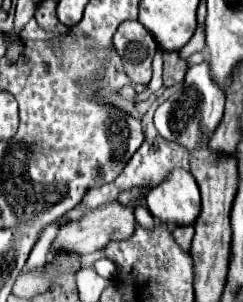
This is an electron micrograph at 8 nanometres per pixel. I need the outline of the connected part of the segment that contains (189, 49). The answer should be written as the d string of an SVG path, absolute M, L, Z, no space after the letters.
M198 24L198 30L194 32L194 36L190 38L190 42L188 42L180 52L182 52L184 58L188 58L188 56L192 56L194 52L202 52L202 50L204 50L204 26Z

